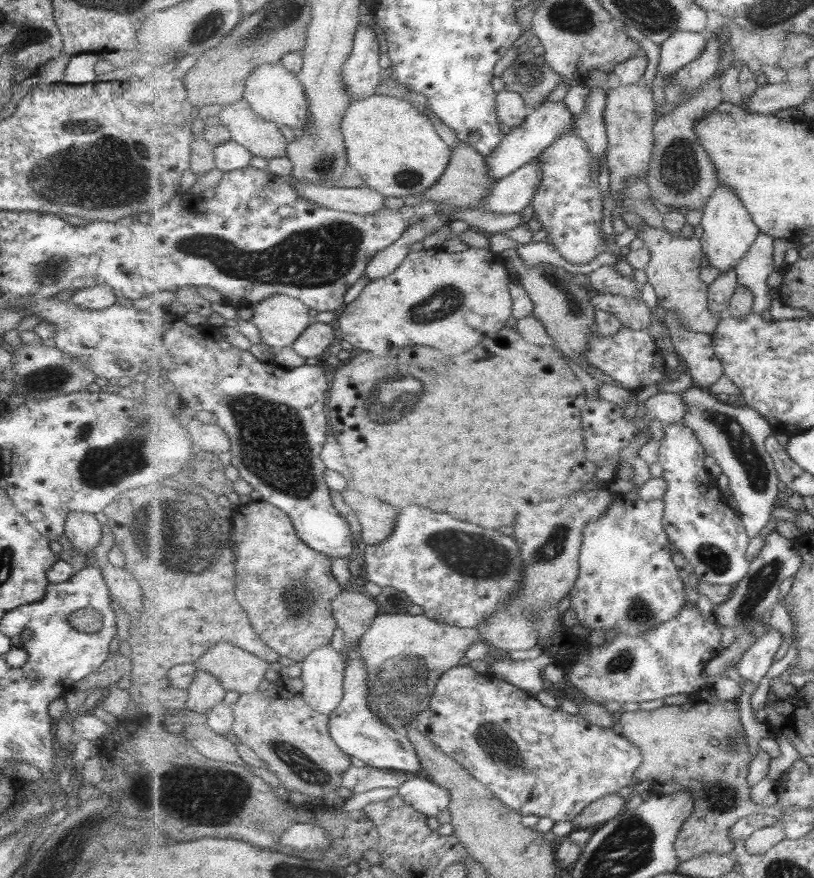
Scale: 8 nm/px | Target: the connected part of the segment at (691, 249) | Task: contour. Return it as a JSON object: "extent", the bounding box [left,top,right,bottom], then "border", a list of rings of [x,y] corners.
{"extent":[621,211,725,334],"border":[[[627,211],[621,217],[630,228],[636,228],[636,238],[642,238],[646,247],[651,251],[650,265],[646,268],[648,282],[653,285],[660,297],[658,304],[662,311],[673,309],[680,314],[682,324],[688,326],[689,331],[713,334],[717,331],[719,321],[725,312],[713,315],[709,311],[707,287],[709,284],[699,280],[701,262],[705,253],[700,239],[668,232],[665,228],[651,226],[645,219],[641,219],[636,212]]]}

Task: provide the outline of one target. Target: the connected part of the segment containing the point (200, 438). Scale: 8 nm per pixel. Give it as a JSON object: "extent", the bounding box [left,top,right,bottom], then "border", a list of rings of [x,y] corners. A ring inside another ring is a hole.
{"extent":[185,416,232,456],"border":[[[188,416],[185,425],[198,449],[213,453],[215,456],[221,452],[230,452],[232,449],[232,439],[229,438],[227,431],[217,423],[203,424],[203,422]]]}

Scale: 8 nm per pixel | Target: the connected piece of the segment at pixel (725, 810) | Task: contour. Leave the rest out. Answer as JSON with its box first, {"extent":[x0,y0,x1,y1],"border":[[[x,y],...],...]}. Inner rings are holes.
{"extent":[616,694,787,862],"border":[[[711,694],[705,696],[705,700],[699,700],[697,710],[687,710],[682,705],[663,705],[652,711],[620,711],[616,714],[617,722],[621,725],[621,732],[625,738],[635,742],[640,747],[644,761],[636,772],[636,778],[649,783],[651,795],[668,795],[679,793],[682,790],[689,791],[694,798],[695,809],[693,815],[689,816],[688,822],[681,829],[680,837],[676,841],[677,857],[680,862],[689,861],[707,852],[718,854],[731,854],[734,852],[736,844],[733,843],[733,826],[747,815],[773,815],[777,818],[775,826],[757,830],[746,843],[746,848],[753,855],[763,855],[767,851],[777,846],[779,842],[787,838],[783,832],[783,811],[781,807],[774,805],[757,805],[751,801],[751,786],[748,776],[751,761],[755,758],[749,752],[749,746],[745,741],[745,728],[741,724],[741,714],[737,710],[727,710],[727,706],[718,698]],[[731,739],[735,739],[738,744],[732,746]]]}

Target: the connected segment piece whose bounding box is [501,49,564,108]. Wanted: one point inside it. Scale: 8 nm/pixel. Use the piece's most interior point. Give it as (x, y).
(531, 76)

